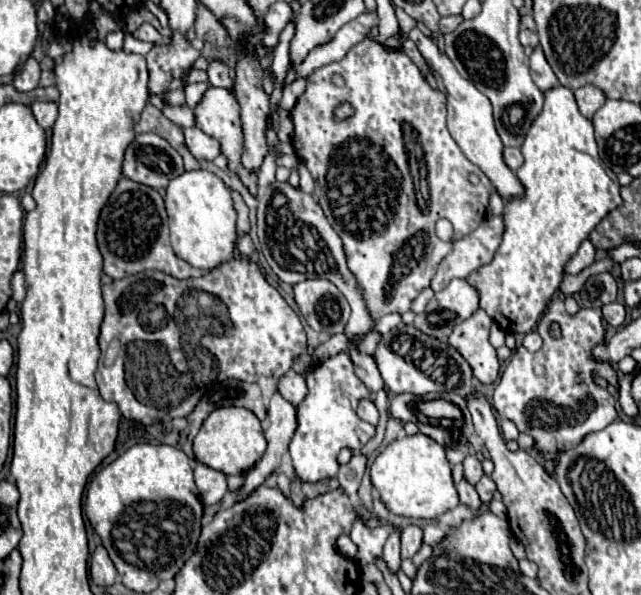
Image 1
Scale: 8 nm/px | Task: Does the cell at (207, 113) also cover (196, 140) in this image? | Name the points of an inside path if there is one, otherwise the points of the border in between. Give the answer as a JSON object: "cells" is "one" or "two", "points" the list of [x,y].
{"cells":"two","points":[[197,126],[220,143],[221,154]]}

